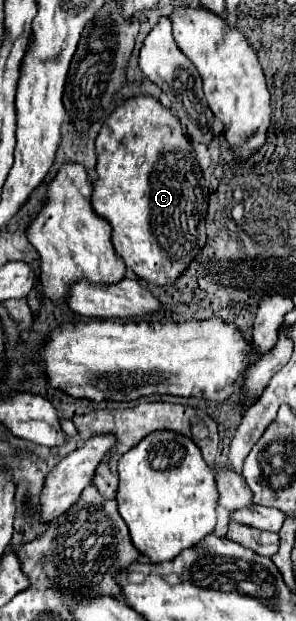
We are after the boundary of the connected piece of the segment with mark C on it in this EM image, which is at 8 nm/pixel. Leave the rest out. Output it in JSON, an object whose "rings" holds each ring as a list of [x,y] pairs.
{"rings":[[[151,95],[129,97],[105,119],[95,147],[97,181],[91,205],[113,227],[117,255],[153,285],[175,283],[207,241],[207,189],[179,119]]]}

